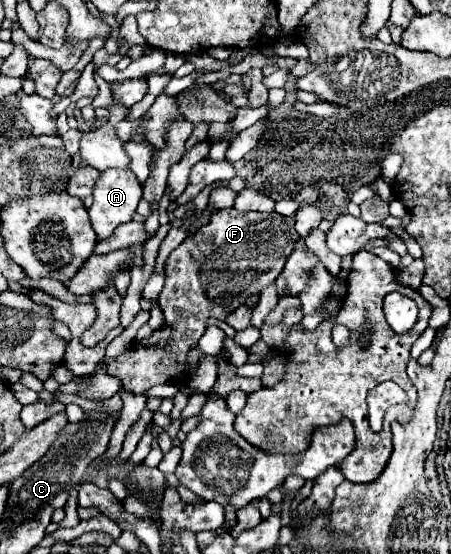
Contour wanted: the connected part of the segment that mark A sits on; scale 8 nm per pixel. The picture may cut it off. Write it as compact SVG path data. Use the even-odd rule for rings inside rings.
M105 169L93 187L89 217L99 239L109 237L117 225L131 221L143 187L129 169Z

